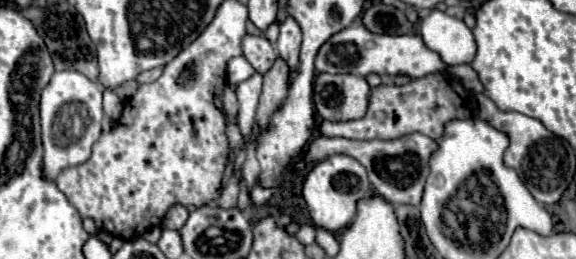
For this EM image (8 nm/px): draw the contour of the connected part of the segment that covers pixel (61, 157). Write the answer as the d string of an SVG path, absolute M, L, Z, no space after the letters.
M56 71L42 91L40 119L42 119L42 141L44 141L44 175L56 179L66 167L86 163L92 153L92 145L98 141L104 123L102 109L102 87L90 81L80 71Z

